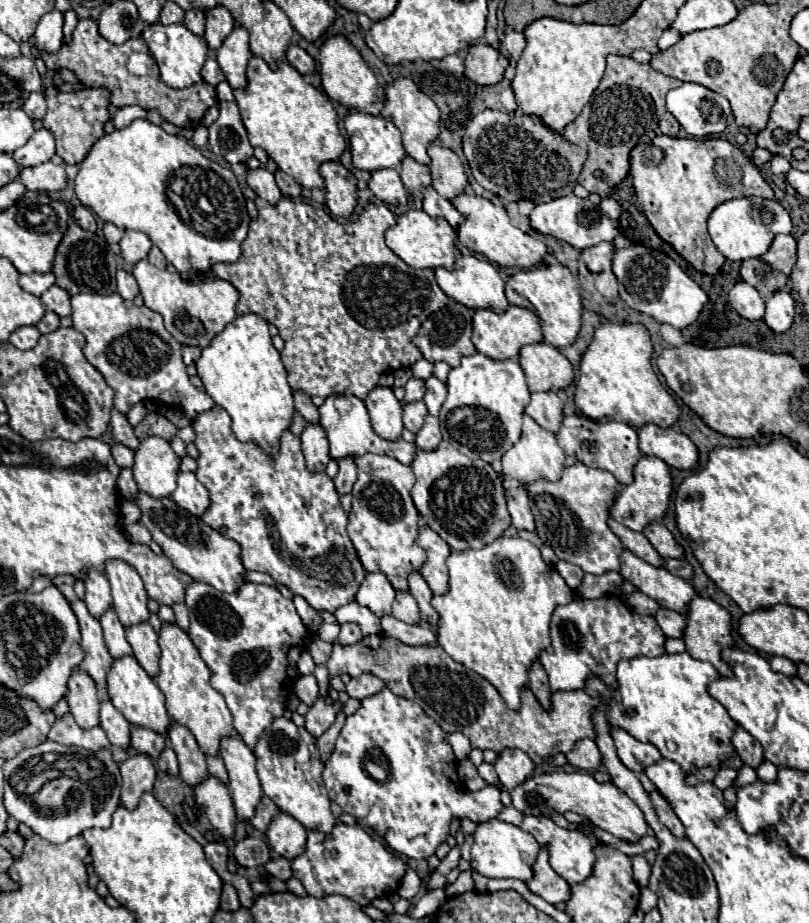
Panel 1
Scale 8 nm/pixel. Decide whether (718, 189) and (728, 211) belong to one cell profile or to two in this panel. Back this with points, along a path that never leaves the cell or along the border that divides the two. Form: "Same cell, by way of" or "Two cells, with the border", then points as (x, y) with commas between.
Two cells, with the border (717, 249), (713, 240), (711, 240), (711, 236), (709, 236), (707, 226), (711, 212), (719, 204), (723, 204), (727, 200), (751, 196), (766, 199)

